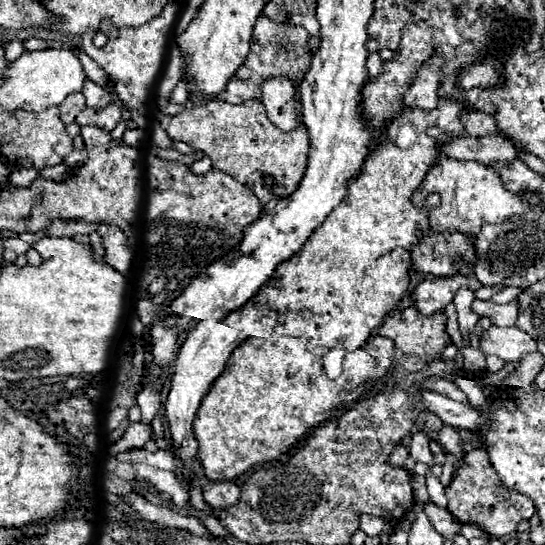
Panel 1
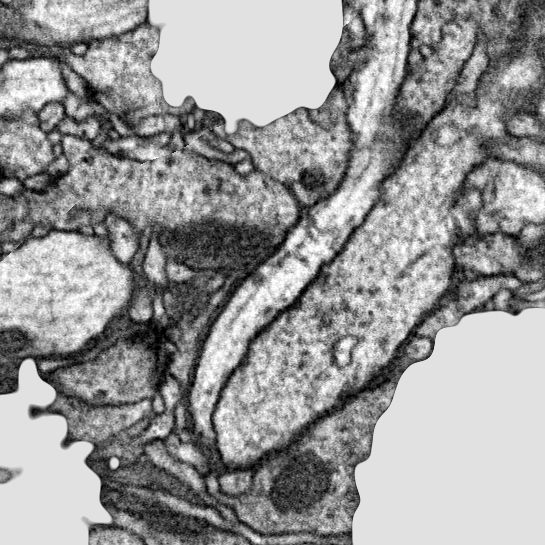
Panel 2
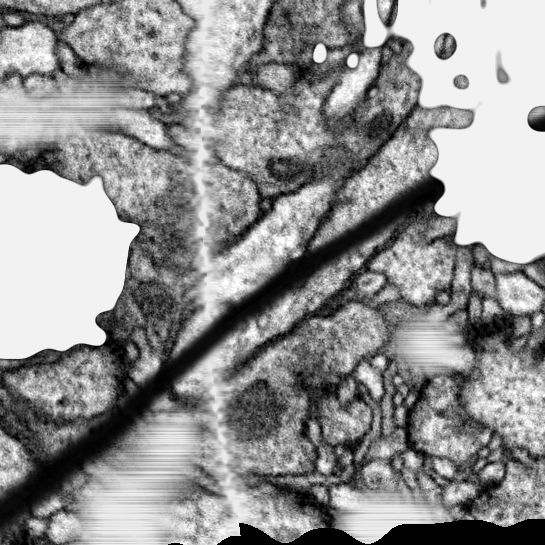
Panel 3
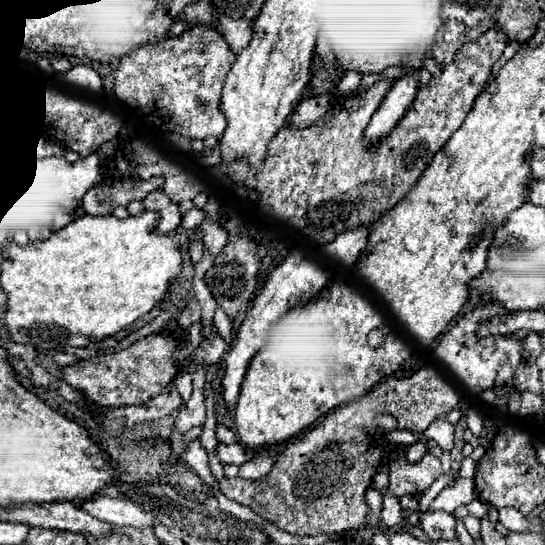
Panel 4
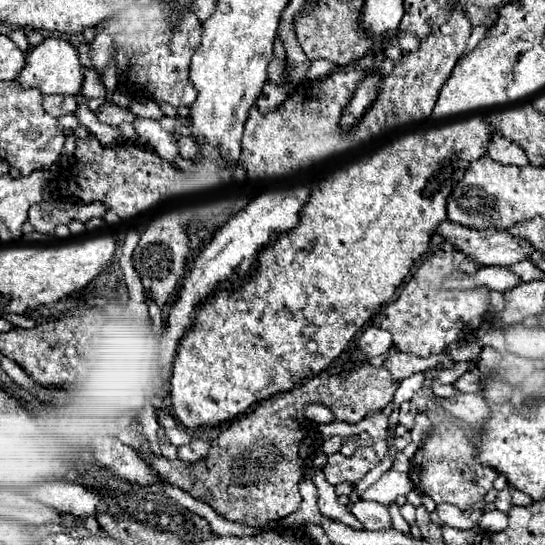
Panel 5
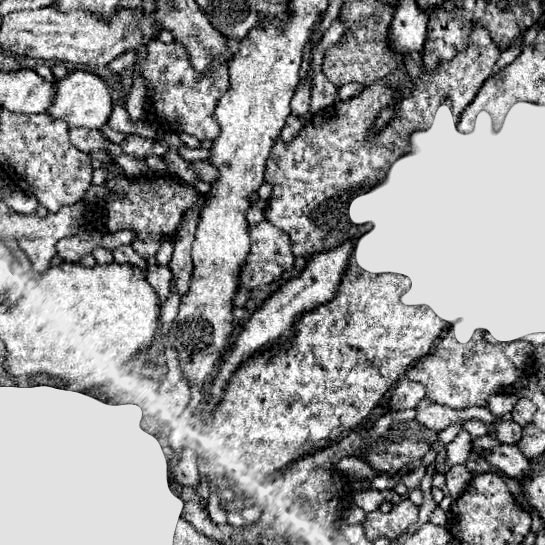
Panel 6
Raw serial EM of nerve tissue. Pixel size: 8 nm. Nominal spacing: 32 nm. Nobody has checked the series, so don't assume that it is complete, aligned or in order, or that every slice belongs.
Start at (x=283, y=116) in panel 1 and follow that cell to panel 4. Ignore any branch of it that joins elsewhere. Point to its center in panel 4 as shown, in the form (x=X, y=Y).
(x=308, y=112)

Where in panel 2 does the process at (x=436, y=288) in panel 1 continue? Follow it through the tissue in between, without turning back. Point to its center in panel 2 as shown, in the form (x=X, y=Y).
(x=472, y=294)

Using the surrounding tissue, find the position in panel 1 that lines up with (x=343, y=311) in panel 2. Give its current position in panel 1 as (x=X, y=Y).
(x=299, y=311)

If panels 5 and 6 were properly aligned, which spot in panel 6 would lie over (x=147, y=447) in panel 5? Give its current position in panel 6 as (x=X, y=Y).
(x=199, y=517)

